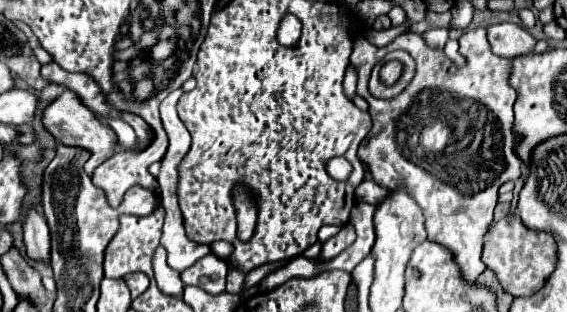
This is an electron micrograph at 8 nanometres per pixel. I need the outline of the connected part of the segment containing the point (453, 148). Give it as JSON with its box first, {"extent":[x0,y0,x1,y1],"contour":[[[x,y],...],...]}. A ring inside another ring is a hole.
{"extent":[350,28,522,280],"contour":[[[484,28],[462,34],[460,54],[466,56],[466,66],[452,64],[444,54],[444,50],[430,48],[424,42],[424,38],[416,32],[406,32],[384,47],[370,44],[364,38],[364,34],[360,34],[354,38],[354,50],[350,62],[358,70],[356,92],[370,104],[368,112],[372,114],[374,122],[372,128],[382,128],[378,134],[374,132],[368,134],[368,138],[360,144],[358,148],[360,160],[370,164],[374,182],[380,184],[382,188],[388,190],[398,186],[408,188],[408,194],[422,206],[422,210],[426,210],[428,238],[448,246],[454,252],[456,260],[460,262],[464,278],[476,280],[484,272],[484,262],[480,260],[484,246],[482,242],[494,216],[498,188],[506,180],[516,180],[522,176],[522,162],[518,162],[518,156],[514,154],[516,138],[512,134],[512,122],[514,122],[512,106],[516,100],[516,90],[510,86],[512,60],[498,58],[496,54],[492,54]],[[395,50],[410,50],[410,54],[418,62],[418,72],[402,94],[398,94],[392,100],[378,100],[368,92],[368,74],[388,53]]]}

